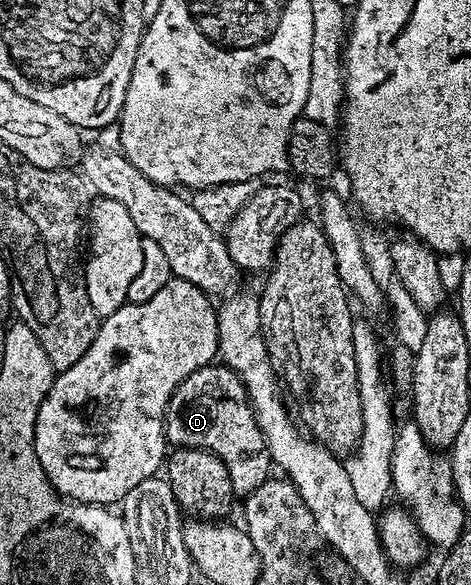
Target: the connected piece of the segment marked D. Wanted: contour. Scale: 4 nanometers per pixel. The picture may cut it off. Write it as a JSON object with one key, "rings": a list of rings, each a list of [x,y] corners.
{"rings":[[[212,362],[176,386],[163,414],[163,431],[168,445],[175,448],[204,448],[217,454],[229,470],[236,497],[245,498],[272,475],[271,455],[247,398],[247,387],[222,363]]]}

